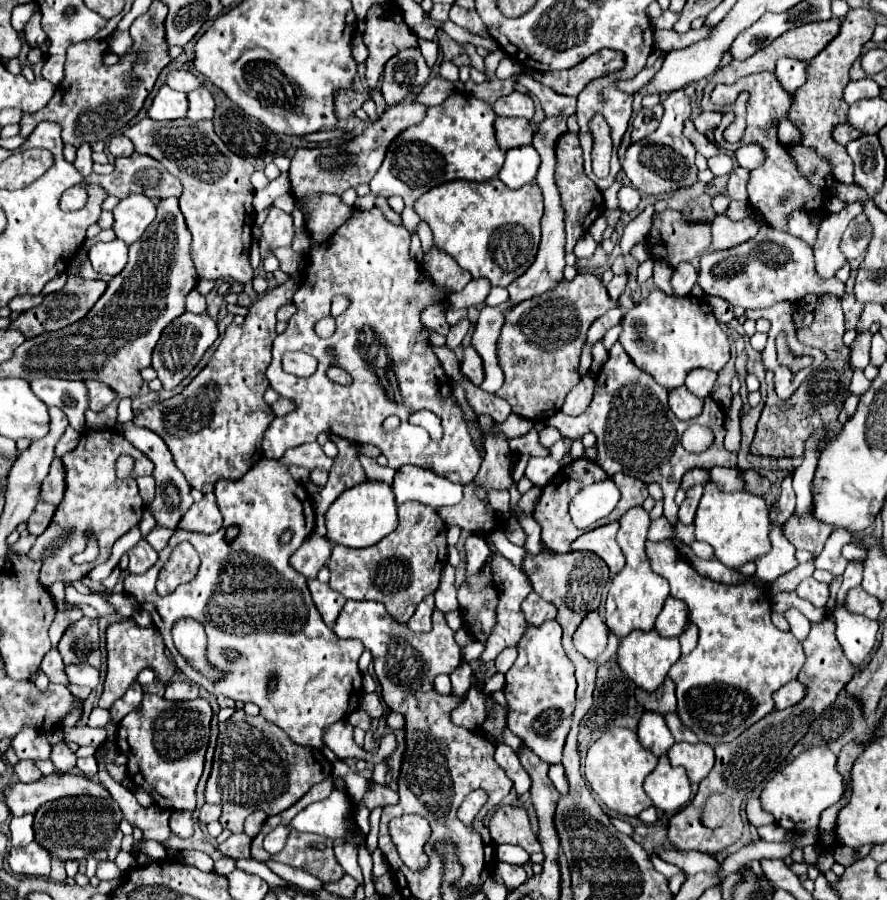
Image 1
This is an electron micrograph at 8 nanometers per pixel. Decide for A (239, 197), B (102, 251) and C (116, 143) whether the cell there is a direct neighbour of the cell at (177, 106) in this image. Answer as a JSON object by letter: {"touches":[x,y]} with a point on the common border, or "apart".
{"A":{"touches":[166,120]},"B":"apart","C":"apart"}

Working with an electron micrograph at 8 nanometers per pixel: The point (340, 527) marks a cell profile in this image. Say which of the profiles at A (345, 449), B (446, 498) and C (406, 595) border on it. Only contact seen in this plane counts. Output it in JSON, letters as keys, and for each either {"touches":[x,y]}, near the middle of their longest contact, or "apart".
{"A":{"touches":[344,492]},"B":{"touches":[393,494]},"C":{"touches":[376,542]}}

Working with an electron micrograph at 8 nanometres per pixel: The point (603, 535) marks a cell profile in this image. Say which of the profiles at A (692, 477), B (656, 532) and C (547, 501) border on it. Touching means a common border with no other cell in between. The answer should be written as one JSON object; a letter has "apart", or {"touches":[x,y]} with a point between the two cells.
{"A":"apart","B":"apart","C":{"touches":[574,540]}}

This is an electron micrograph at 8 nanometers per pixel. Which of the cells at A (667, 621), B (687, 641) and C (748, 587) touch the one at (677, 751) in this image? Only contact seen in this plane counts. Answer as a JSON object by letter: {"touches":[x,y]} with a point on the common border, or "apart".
{"A":"apart","B":"apart","C":{"touches":[706,743]}}

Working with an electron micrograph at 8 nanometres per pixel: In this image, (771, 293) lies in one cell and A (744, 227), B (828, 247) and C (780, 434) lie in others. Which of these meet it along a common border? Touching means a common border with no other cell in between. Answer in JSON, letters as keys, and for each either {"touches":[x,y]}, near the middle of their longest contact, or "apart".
{"A":{"touches":[739,243]},"B":{"touches":[815,269]},"C":{"touches":[831,294]}}

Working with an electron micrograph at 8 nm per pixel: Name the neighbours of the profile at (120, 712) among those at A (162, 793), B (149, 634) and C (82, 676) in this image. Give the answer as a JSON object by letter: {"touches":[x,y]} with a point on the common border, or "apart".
{"A":{"touches":[132,710]},"B":{"touches":[123,695]},"C":"apart"}

